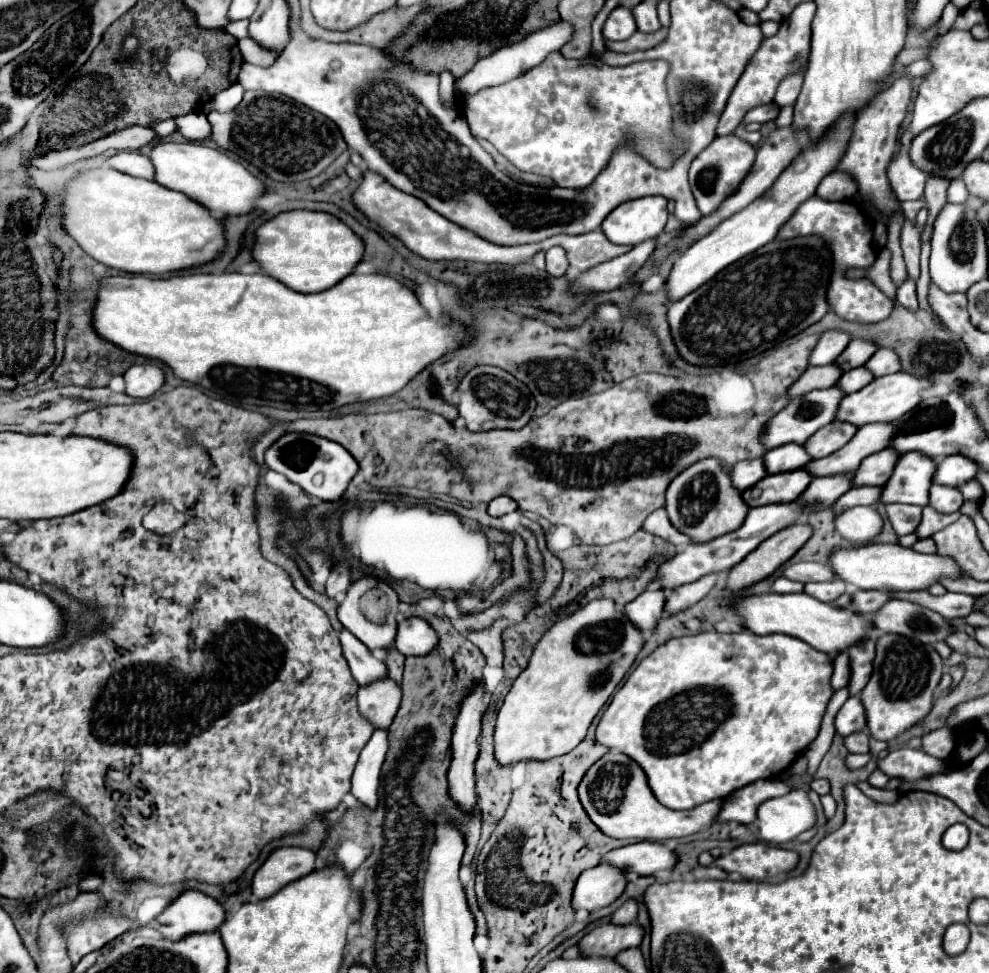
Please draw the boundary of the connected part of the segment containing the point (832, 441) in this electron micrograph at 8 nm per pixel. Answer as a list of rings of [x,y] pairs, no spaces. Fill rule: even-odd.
[[[834,420],[832,424],[820,428],[816,434],[812,434],[804,446],[812,458],[824,458],[824,456],[830,456],[832,452],[840,450],[844,444],[848,444],[848,440],[852,440],[852,436],[856,432],[858,432],[856,426]]]

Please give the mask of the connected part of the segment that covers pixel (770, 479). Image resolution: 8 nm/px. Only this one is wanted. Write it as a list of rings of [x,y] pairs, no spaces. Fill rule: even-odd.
[[[804,468],[792,472],[780,472],[776,476],[766,476],[756,482],[752,488],[744,490],[744,500],[750,508],[778,504],[778,502],[792,502],[796,500],[812,482],[812,474]]]

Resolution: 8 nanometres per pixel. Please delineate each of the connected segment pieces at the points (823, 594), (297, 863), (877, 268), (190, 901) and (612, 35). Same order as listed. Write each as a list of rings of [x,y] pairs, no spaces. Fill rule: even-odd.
[[[842,580],[816,582],[816,584],[806,584],[804,592],[810,596],[816,596],[820,602],[834,602],[838,596],[846,592],[846,584]]]
[[[282,846],[270,852],[270,856],[256,870],[252,880],[252,894],[256,898],[270,898],[288,882],[306,876],[316,868],[314,852],[298,846]]]
[[[882,248],[878,252],[878,258],[874,262],[874,266],[870,270],[860,270],[860,276],[868,276],[872,278],[872,282],[888,296],[888,298],[896,298],[896,286],[892,284],[892,278],[890,278],[890,250],[888,248]]]
[[[184,890],[168,908],[156,916],[156,924],[166,938],[180,940],[190,932],[218,930],[224,922],[224,908],[220,902],[198,890]]]
[[[618,6],[608,16],[602,36],[606,40],[628,40],[628,36],[632,36],[632,32],[636,32],[636,20],[634,20],[632,10]]]

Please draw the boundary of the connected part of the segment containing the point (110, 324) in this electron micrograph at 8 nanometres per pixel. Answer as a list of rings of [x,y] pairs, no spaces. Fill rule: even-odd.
[[[258,272],[258,274],[184,274],[184,276],[170,276],[170,278],[148,278],[148,276],[108,276],[100,280],[96,304],[92,310],[92,326],[104,340],[112,340],[112,344],[120,344],[126,352],[140,354],[152,360],[160,360],[172,368],[174,376],[202,386],[210,394],[216,394],[222,400],[242,404],[242,406],[274,406],[286,410],[334,410],[350,402],[362,402],[372,398],[390,396],[402,390],[420,370],[430,366],[434,360],[444,356],[450,350],[450,344],[466,344],[468,332],[460,322],[452,322],[450,318],[432,320],[422,304],[416,300],[414,292],[384,274],[366,274],[356,276],[350,274],[340,284],[334,284],[328,290],[318,294],[300,294],[284,286],[282,282]]]

